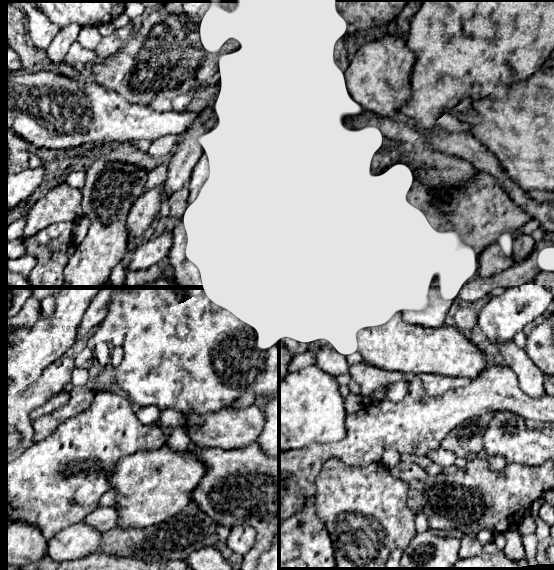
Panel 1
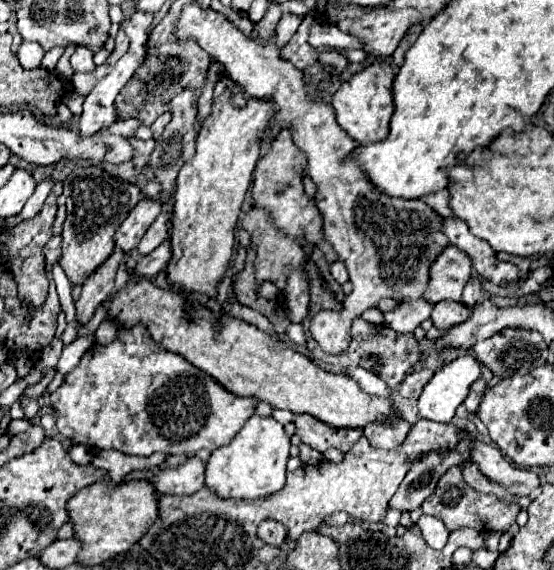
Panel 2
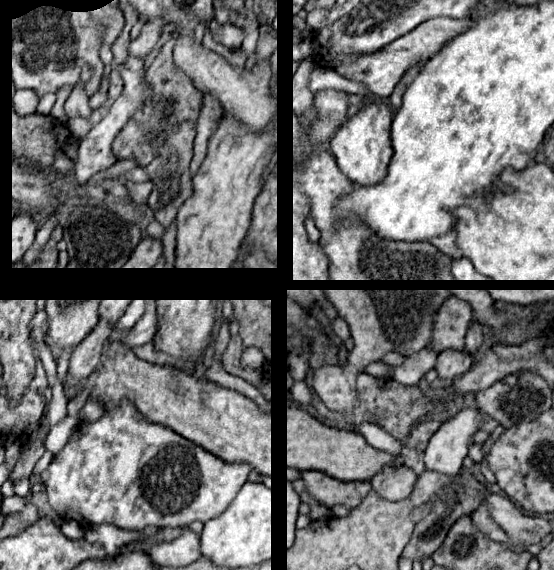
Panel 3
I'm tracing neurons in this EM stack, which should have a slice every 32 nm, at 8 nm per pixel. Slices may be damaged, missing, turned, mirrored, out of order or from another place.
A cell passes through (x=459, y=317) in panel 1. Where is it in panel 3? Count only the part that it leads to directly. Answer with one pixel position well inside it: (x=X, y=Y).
(x=420, y=436)

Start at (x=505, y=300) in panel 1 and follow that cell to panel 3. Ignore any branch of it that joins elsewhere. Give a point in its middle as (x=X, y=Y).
(x=448, y=448)

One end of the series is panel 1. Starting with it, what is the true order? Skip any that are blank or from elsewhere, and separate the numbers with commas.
1, 2, 3

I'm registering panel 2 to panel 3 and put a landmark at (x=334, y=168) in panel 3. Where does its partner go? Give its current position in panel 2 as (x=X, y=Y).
(x=334, y=123)

